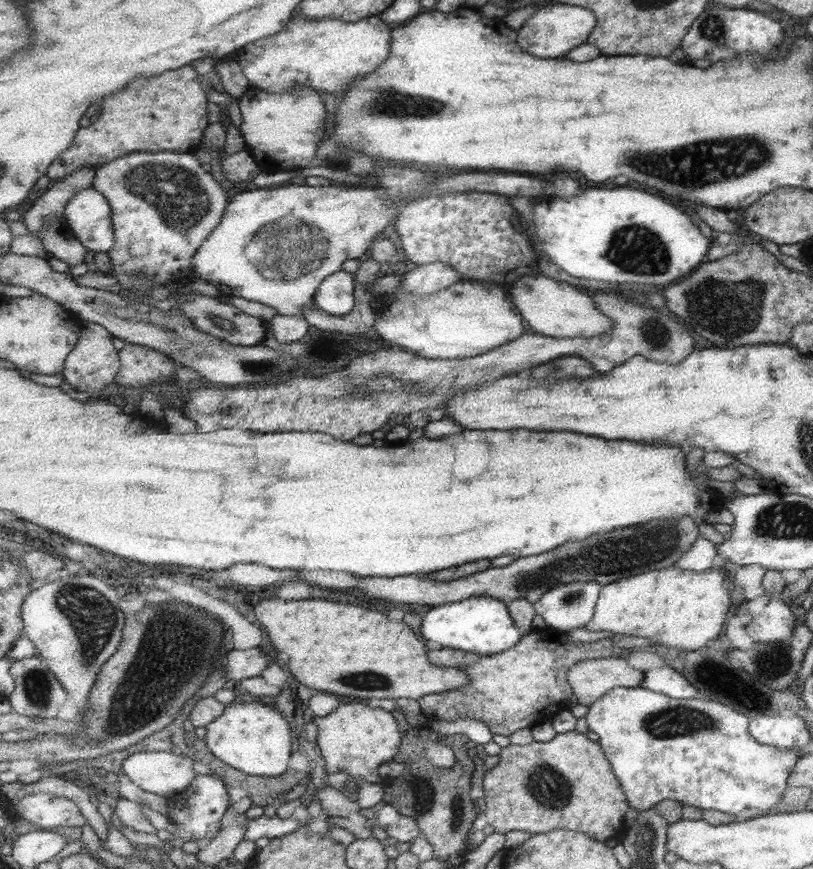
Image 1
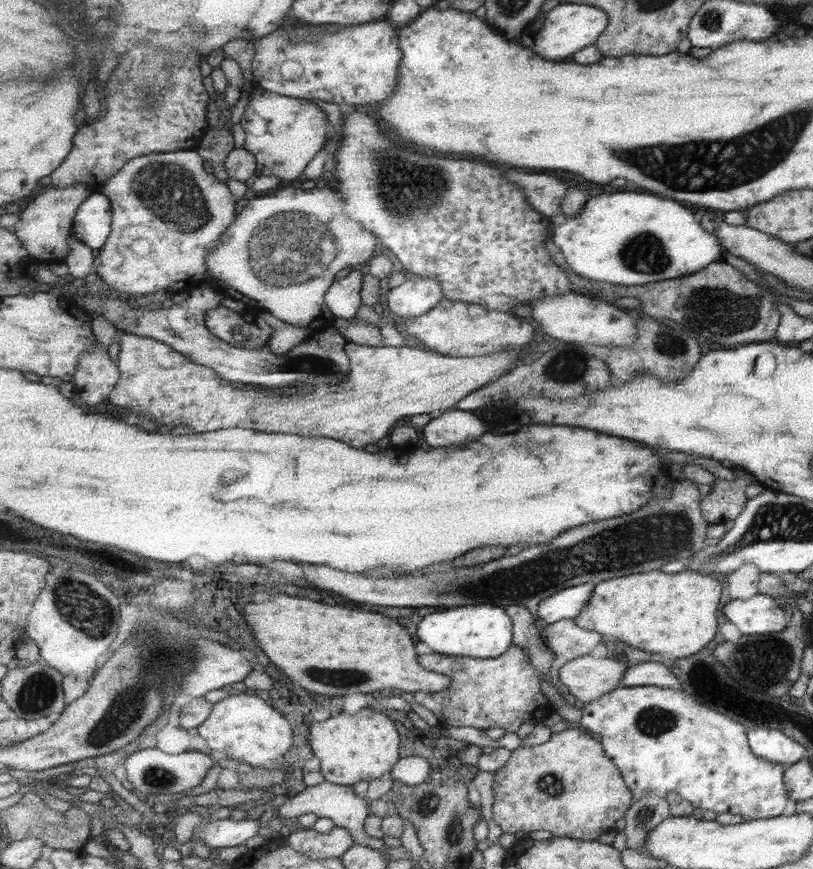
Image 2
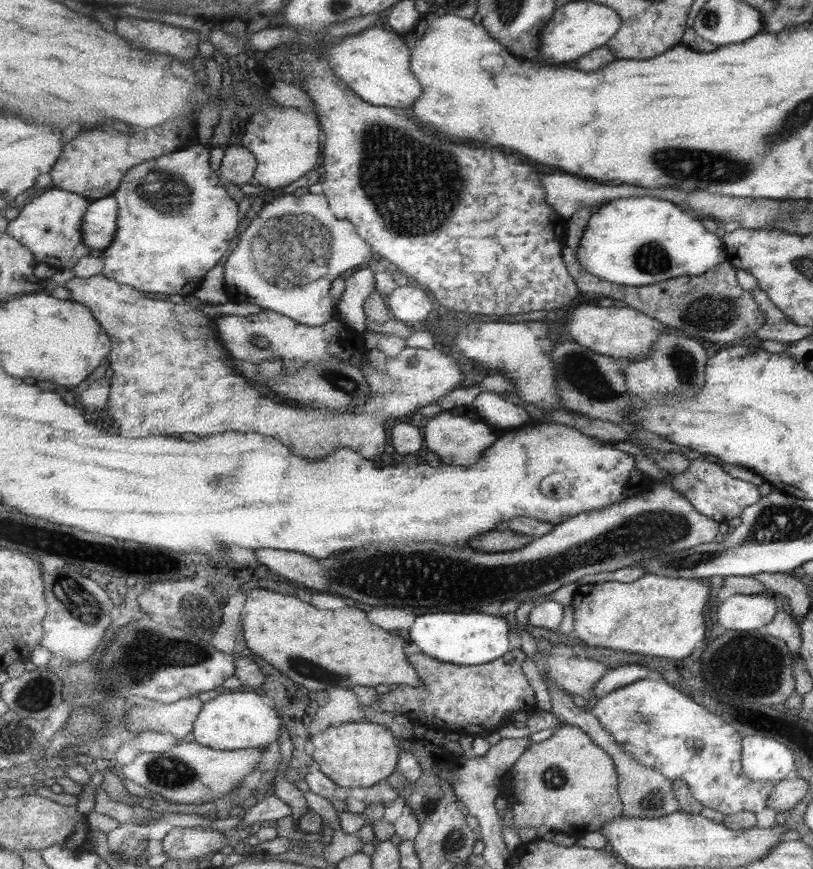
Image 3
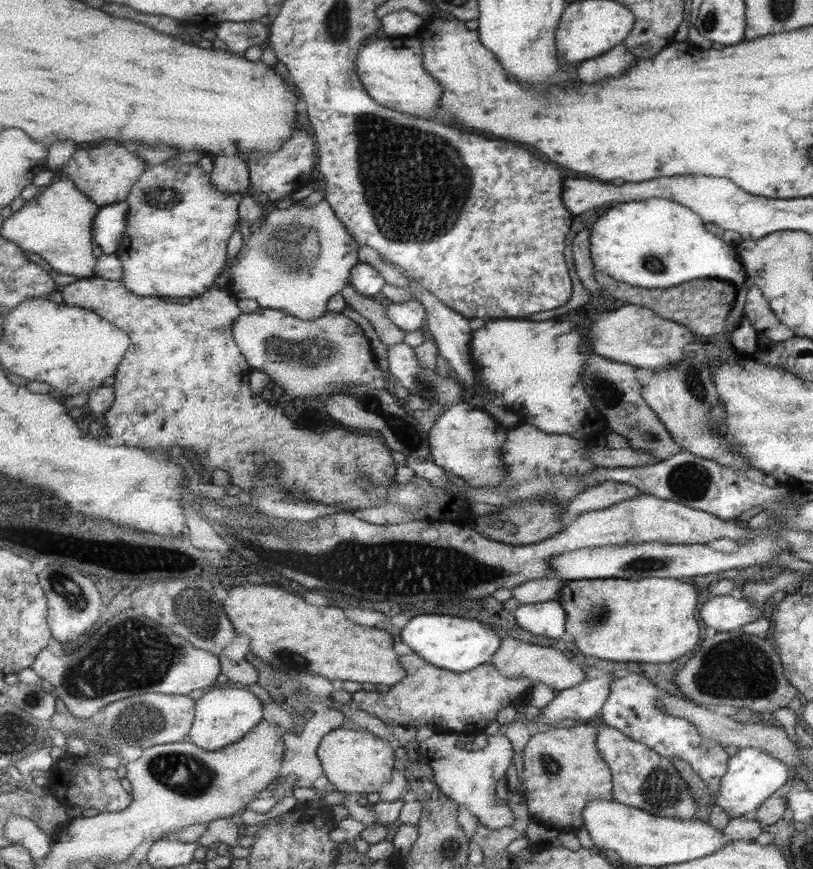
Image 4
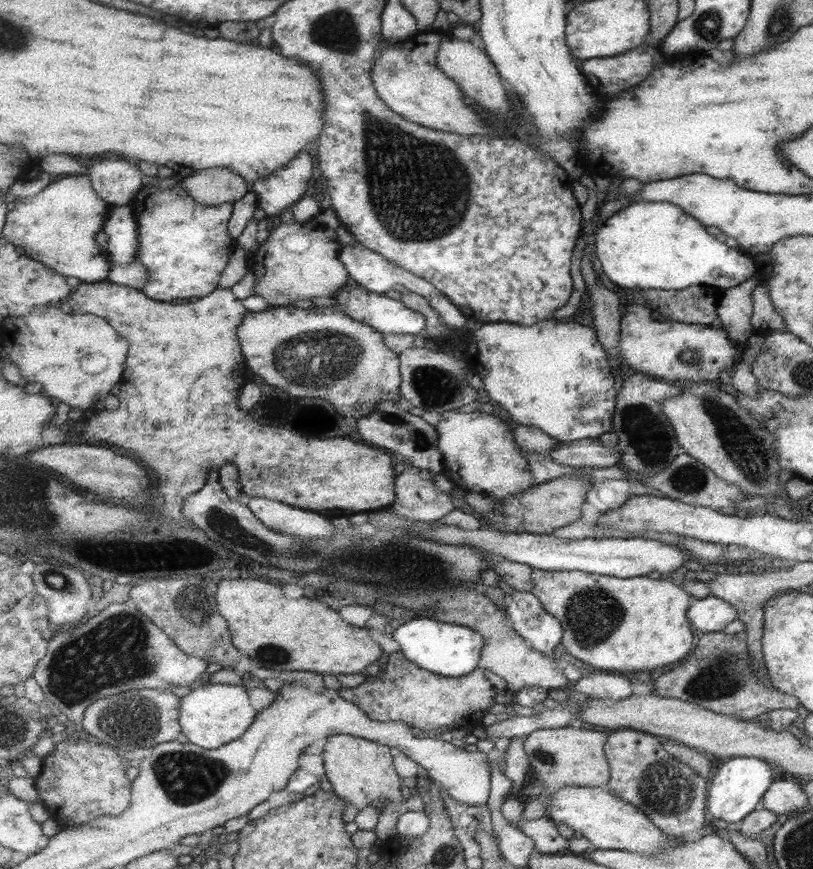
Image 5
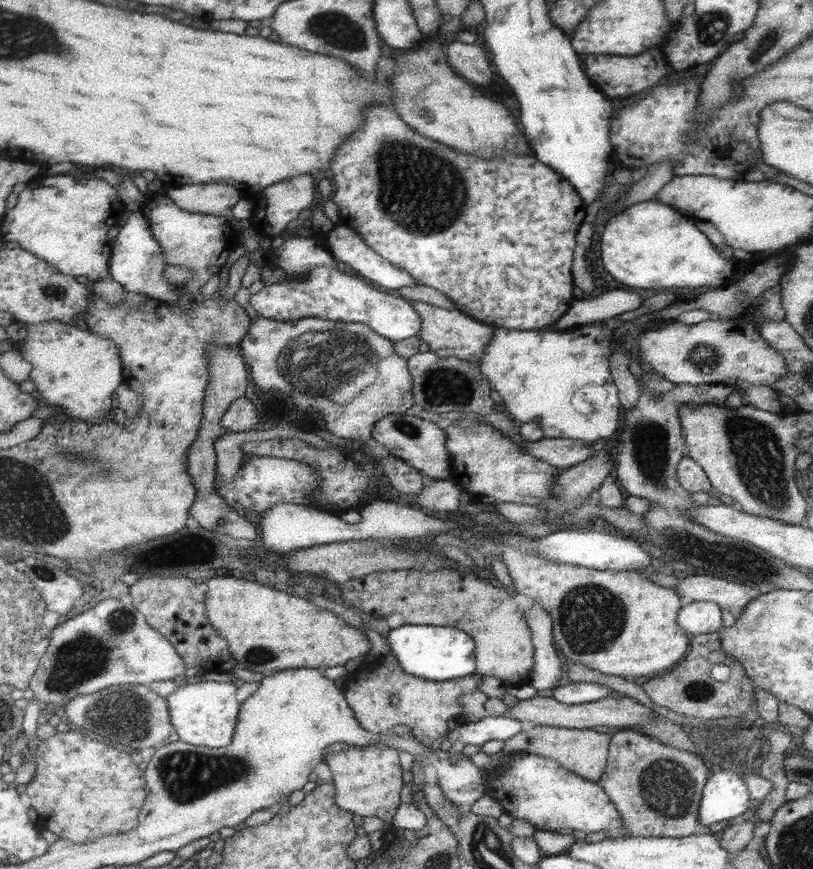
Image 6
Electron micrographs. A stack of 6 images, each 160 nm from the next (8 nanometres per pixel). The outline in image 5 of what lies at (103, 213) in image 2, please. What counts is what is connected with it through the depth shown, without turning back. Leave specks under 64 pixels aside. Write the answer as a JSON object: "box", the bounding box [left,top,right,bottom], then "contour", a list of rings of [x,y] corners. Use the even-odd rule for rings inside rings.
{"box":[105,205,140,264],"contour":[[[132,205],[113,206],[106,220],[105,234],[108,236],[108,253],[110,262],[131,264],[140,252],[140,224]]]}

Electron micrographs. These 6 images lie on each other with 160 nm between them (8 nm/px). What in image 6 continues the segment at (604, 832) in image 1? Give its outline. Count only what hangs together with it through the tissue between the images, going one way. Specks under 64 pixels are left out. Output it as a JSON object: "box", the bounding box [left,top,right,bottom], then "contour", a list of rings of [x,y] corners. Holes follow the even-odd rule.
{"box":[504,725,609,784],"contour":[[[535,725],[527,732],[519,732],[505,741],[504,748],[508,751],[527,751],[533,754],[556,761],[557,764],[577,776],[584,777],[597,784],[608,764],[607,746],[609,735],[597,734],[595,731],[585,729],[555,728],[551,726]]]}

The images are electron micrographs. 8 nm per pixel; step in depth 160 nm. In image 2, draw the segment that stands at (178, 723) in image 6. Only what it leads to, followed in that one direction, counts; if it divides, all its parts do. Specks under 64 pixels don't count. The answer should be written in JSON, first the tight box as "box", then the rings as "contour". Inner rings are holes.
{"box":[198,692,294,769],"contour":[[[231,692],[227,698],[216,702],[211,716],[198,726],[198,732],[206,740],[208,750],[225,751],[234,761],[240,760],[241,764],[247,764],[253,768],[271,769],[279,756],[287,754],[294,748],[293,725],[282,712],[252,692]]]}

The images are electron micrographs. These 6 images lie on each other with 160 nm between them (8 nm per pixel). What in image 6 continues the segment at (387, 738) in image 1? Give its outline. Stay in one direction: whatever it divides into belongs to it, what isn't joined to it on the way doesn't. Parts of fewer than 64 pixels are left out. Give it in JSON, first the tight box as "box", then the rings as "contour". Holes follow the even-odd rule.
{"box":[325,747,404,825],"contour":[[[357,747],[329,754],[325,761],[333,771],[337,789],[337,804],[347,812],[364,816],[376,816],[393,825],[393,818],[402,805],[404,789],[400,751],[395,747]]]}

